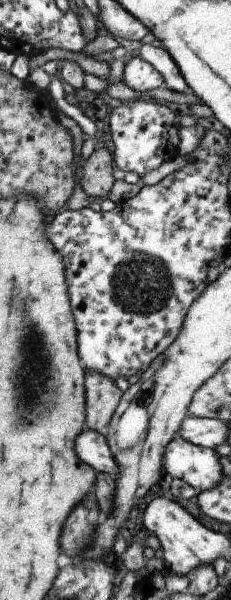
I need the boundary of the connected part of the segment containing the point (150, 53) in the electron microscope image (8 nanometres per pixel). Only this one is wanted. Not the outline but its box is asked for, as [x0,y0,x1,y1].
[136,44,187,93]

